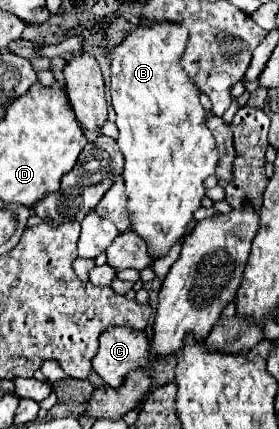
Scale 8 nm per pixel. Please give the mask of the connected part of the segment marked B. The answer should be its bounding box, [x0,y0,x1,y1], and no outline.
[111,22,219,258]

